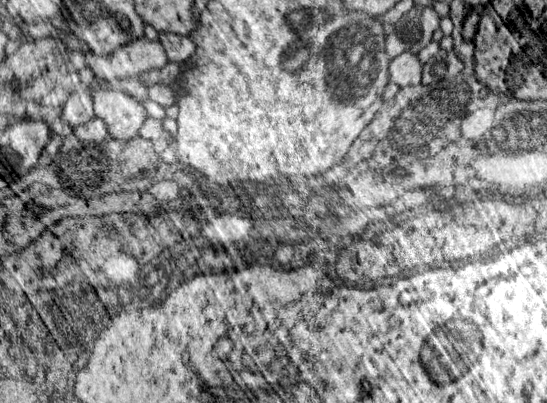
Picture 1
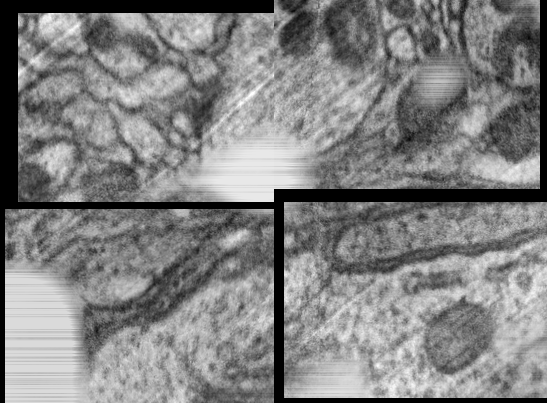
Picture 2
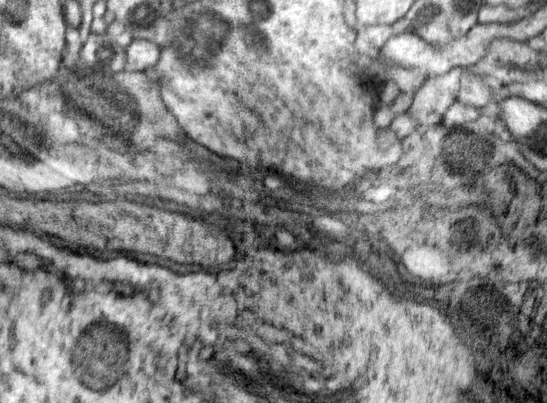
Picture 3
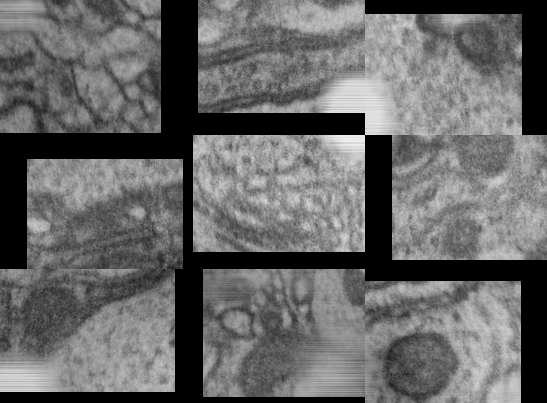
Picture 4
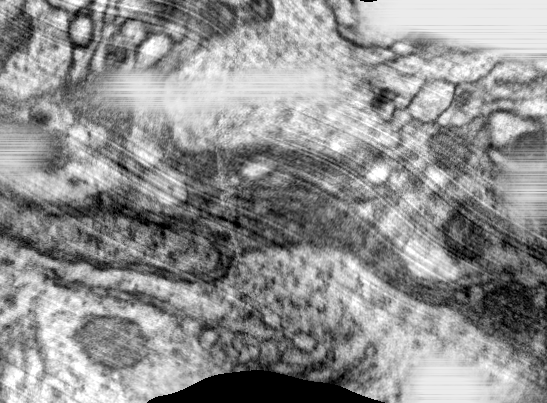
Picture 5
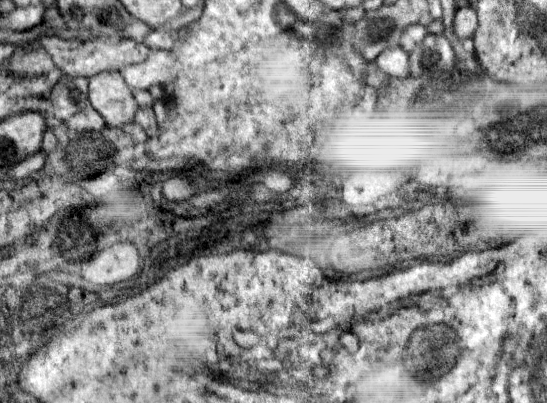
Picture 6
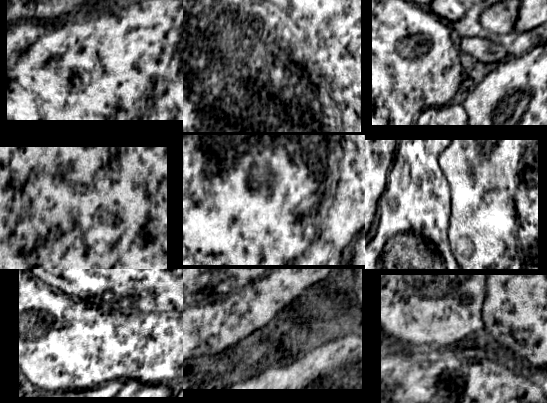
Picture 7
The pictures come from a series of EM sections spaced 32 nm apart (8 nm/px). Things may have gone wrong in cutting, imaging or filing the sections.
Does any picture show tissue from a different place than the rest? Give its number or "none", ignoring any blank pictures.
7

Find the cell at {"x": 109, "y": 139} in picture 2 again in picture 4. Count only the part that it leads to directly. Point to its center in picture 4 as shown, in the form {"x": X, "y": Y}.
{"x": 61, "y": 91}

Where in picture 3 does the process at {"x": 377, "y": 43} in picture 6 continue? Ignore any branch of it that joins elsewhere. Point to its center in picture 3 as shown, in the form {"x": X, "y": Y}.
{"x": 145, "y": 21}

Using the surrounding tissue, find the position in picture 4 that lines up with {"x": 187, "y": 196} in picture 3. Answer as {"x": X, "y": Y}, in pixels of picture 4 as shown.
{"x": 211, "y": 48}

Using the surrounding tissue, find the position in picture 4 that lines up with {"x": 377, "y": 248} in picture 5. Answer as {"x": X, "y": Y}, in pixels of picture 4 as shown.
{"x": 545, "y": 251}

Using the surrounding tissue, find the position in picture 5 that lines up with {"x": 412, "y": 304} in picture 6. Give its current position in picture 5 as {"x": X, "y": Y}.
{"x": 139, "y": 302}

